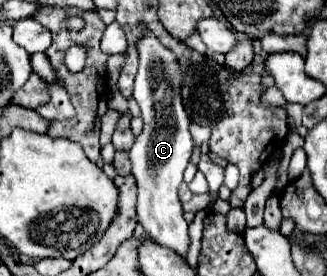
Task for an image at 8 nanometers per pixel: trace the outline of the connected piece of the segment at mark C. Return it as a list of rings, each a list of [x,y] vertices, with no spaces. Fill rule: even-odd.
[[[142,27],[142,37],[136,41],[136,51],[140,57],[140,65],[138,65],[138,73],[134,79],[134,99],[140,105],[142,111],[142,121],[144,121],[144,131],[136,137],[136,143],[130,149],[130,161],[132,161],[132,175],[136,177],[138,183],[138,221],[144,225],[144,231],[162,247],[170,247],[176,249],[176,253],[180,253],[182,257],[186,257],[188,251],[188,223],[182,217],[182,205],[178,199],[178,187],[182,183],[182,173],[190,161],[192,155],[192,135],[188,131],[190,125],[190,117],[184,109],[182,103],[182,71],[180,71],[180,63],[178,57],[166,49],[158,37]]]

